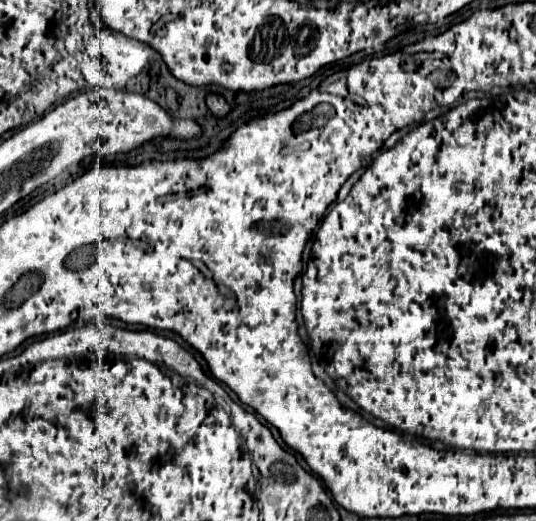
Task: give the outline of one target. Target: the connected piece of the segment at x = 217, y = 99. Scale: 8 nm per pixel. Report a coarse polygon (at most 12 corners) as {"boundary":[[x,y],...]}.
{"boundary":[[209,95],[207,107],[219,119],[231,111],[221,95]]}

